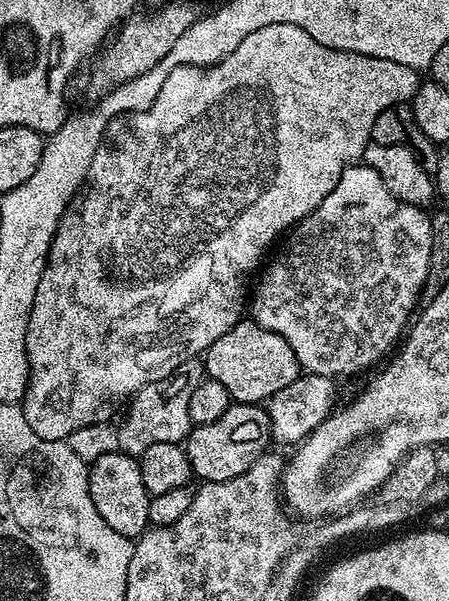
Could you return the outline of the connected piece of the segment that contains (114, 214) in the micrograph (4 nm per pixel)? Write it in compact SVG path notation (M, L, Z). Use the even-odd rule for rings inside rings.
M269 24L260 30L252 30L252 34L238 43L238 49L208 68L181 64L172 70L172 74L168 74L168 82L160 86L156 102L152 102L148 110L133 113L130 132L134 135L134 145L130 152L110 152L106 142L99 143L94 150L80 199L67 207L60 218L28 318L26 349L30 363L30 387L20 404L22 413L28 418L28 426L32 426L32 430L45 440L66 440L72 430L80 430L80 426L107 423L121 400L129 401L146 384L166 380L186 360L201 357L216 338L228 334L228 330L243 319L242 303L248 300L246 279L253 274L258 259L269 250L270 243L278 235L281 237L287 230L293 229L298 221L312 214L312 210L316 210L328 194L332 194L346 168L362 160L362 151L371 143L372 122L376 122L384 110L413 100L420 83L418 76L415 69L400 66L400 62L324 46L316 42L308 30L300 30L300 26L291 24Z

